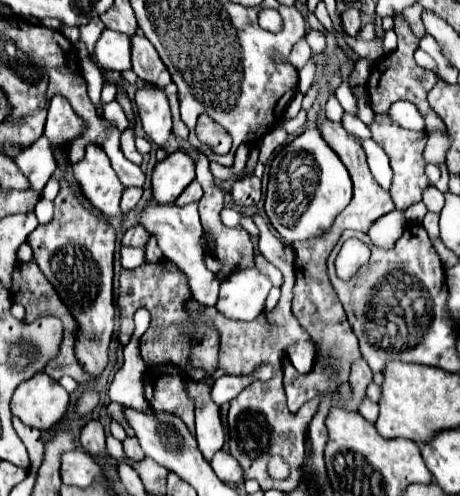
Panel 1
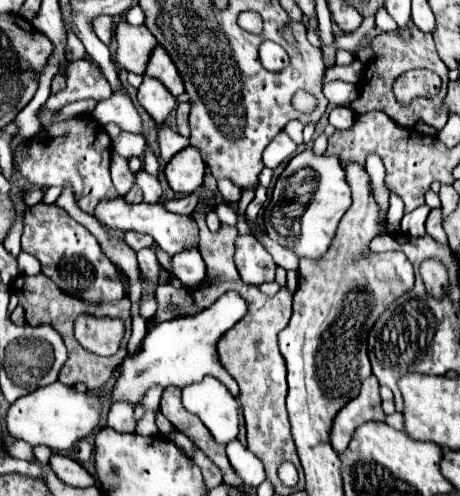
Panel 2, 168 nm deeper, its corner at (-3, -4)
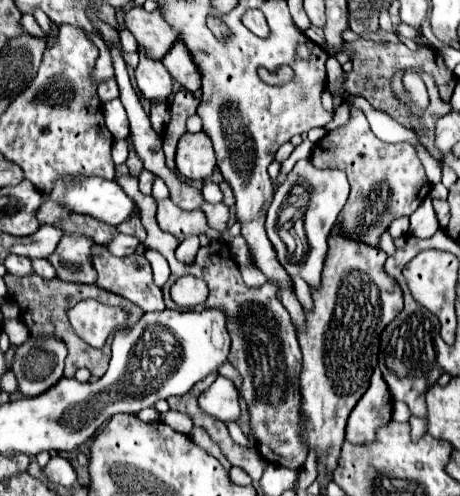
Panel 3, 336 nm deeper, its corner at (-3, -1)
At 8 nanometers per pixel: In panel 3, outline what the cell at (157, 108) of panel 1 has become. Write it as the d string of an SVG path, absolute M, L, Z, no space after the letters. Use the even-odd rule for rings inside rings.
M138 50L140 64L136 68L136 84L142 96L150 102L166 100L172 94L172 78L162 62L146 58L144 50Z

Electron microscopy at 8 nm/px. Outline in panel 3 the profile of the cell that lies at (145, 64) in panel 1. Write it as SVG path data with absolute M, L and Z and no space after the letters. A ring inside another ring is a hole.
M176 42L172 44L172 48L168 50L168 56L162 58L164 66L168 68L170 76L182 84L186 90L196 92L200 88L200 74L196 70L196 64L190 58L190 52L186 50L184 44Z

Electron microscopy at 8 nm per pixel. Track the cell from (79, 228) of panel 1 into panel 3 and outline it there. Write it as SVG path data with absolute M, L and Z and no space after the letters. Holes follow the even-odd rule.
M62 236L56 252L48 258L56 276L66 282L94 284L96 270L92 264L92 246L94 240L88 240L88 236Z

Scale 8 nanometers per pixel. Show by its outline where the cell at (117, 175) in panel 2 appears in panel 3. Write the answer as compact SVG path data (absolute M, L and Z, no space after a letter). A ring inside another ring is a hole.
M120 174L116 176L116 182L136 202L140 210L142 224L148 230L148 238L144 240L144 246L162 252L170 264L172 274L168 282L162 286L166 308L174 308L174 310L178 308L170 298L170 286L178 278L192 274L208 284L209 296L206 302L197 305L194 309L202 311L206 308L222 308L228 316L228 334L232 338L228 362L242 376L240 396L246 400L250 410L250 426L256 438L258 452L270 462L276 462L292 470L300 470L306 460L306 448L300 440L300 414L298 414L298 406L300 406L298 374L302 370L302 354L296 340L296 332L290 322L290 314L278 300L278 288L270 282L260 288L248 288L240 276L236 262L230 256L230 246L222 240L214 240L208 246L202 246L192 266L178 262L174 256L176 238L158 228L154 198L140 194L136 176Z

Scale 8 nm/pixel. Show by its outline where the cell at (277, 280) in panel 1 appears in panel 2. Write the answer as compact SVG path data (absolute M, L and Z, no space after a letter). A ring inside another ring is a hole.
M240 235L236 239L234 263L242 281L248 285L262 285L266 281L274 281L276 263L254 235Z

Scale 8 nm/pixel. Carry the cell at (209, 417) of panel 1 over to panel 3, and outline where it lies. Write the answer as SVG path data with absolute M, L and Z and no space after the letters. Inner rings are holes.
M218 376L210 388L206 388L200 398L198 406L214 416L220 422L236 422L240 418L240 404L238 404L238 390L232 380Z

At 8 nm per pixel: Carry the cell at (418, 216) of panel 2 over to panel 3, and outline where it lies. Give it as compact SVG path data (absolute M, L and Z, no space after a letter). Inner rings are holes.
M426 198L418 210L410 216L410 232L418 238L430 238L436 230L438 230L438 220L436 220L436 214L434 214L434 208L432 208L432 200Z

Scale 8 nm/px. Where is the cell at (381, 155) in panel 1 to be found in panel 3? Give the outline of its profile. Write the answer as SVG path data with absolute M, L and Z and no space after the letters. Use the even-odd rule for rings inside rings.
M396 218L396 220L390 224L388 232L392 234L392 238L398 238L398 236L406 234L406 232L408 232L408 218Z

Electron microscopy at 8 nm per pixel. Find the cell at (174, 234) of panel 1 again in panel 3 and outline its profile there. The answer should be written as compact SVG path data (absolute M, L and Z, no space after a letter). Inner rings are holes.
M78 178L70 182L58 180L50 196L78 214L94 216L96 220L104 220L106 224L112 224L112 226L118 226L130 220L134 214L134 202L126 196L126 192L114 180L104 180L104 178Z

